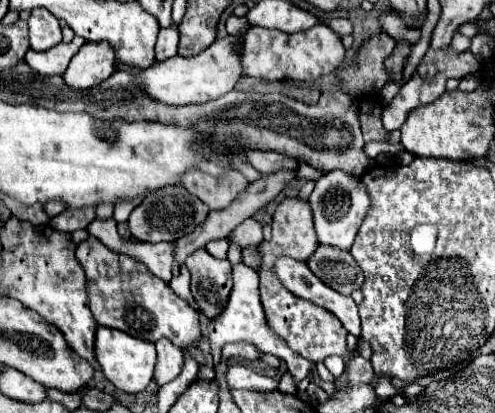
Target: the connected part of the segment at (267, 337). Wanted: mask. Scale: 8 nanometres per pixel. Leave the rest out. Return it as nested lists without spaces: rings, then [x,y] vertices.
[[[244,263],[234,265],[232,268],[233,289],[231,289],[231,295],[227,299],[227,305],[223,307],[223,311],[211,319],[209,323],[209,343],[211,343],[211,355],[215,359],[215,363],[219,363],[221,359],[221,349],[225,343],[237,343],[237,341],[247,341],[247,343],[255,343],[261,351],[265,353],[273,353],[273,355],[279,355],[281,359],[285,359],[291,375],[295,377],[295,381],[301,381],[305,379],[307,375],[311,375],[311,369],[313,369],[313,363],[295,355],[285,343],[279,343],[277,335],[269,331],[267,327],[267,321],[265,321],[265,315],[263,315],[263,307],[261,307],[260,291],[259,291],[259,275],[257,271],[246,266]]]

